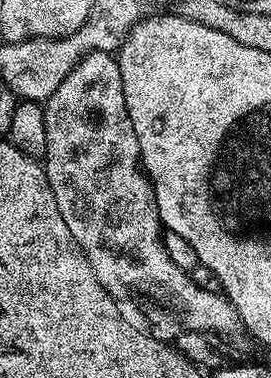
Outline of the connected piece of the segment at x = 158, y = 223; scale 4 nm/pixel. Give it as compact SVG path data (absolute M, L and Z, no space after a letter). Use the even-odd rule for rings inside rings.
M89 52L68 78L60 82L56 94L46 99L43 114L47 131L44 167L60 218L68 222L68 230L72 230L72 238L76 238L88 258L92 274L96 274L100 286L117 302L122 317L145 336L167 342L177 341L178 336L188 331L205 332L218 338L243 335L242 319L221 291L201 288L189 271L176 266L165 249L162 220L156 210L150 180L142 171L140 146L136 142L136 130L132 130L132 118L128 118L117 59L109 52Z

